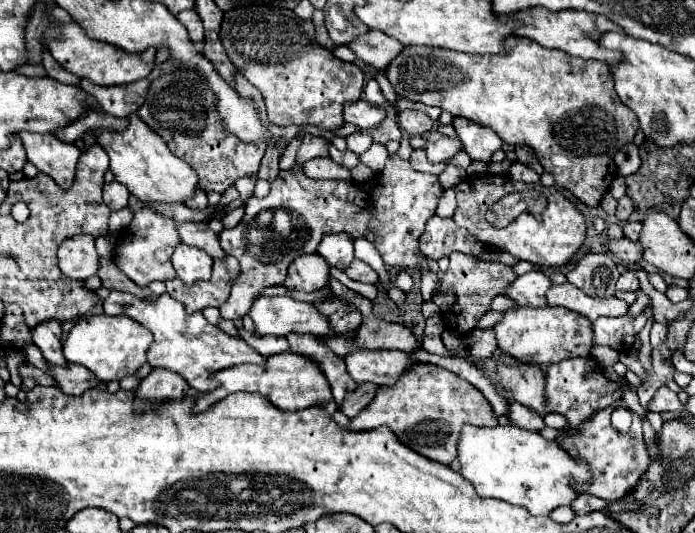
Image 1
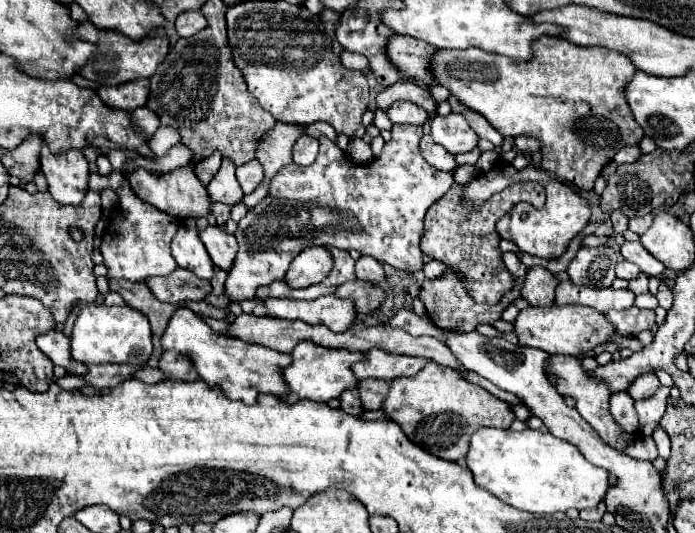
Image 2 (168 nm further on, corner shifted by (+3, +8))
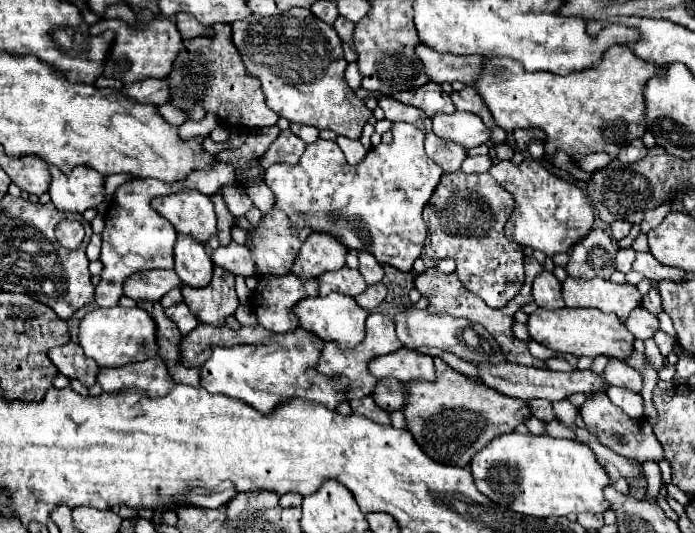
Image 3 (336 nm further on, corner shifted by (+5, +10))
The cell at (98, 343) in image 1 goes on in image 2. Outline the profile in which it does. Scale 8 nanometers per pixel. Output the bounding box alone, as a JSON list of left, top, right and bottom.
[72,305,152,367]

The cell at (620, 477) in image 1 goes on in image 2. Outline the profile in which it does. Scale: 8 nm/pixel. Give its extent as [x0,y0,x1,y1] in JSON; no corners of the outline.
[610,391,638,435]

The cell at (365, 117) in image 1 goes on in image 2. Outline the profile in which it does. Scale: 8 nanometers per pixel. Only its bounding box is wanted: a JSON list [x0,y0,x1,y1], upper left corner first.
[376,81,436,115]

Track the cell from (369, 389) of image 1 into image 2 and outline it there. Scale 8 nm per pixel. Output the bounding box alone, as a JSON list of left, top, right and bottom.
[358,379,390,409]

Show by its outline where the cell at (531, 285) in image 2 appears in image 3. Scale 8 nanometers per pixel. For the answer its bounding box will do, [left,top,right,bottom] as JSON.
[532,271,564,309]

